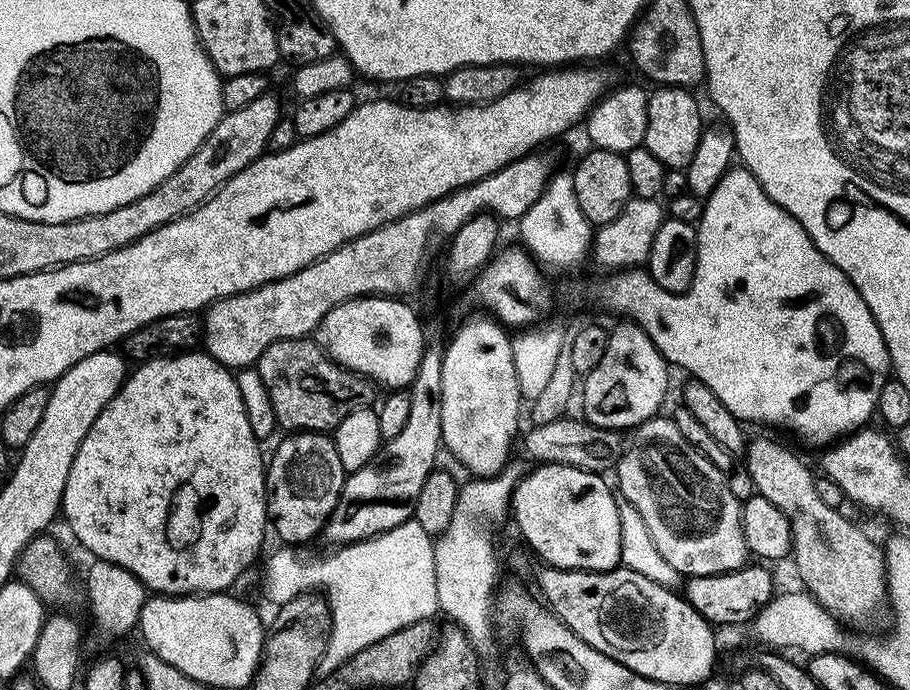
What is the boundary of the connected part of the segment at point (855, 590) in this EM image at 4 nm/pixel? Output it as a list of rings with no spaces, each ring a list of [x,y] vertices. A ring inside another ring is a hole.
[[[764,436],[749,439],[747,458],[753,489],[766,502],[774,502],[790,522],[791,559],[796,560],[796,572],[808,595],[841,621],[850,619],[862,624],[872,619],[878,608],[883,604],[885,607],[888,595],[884,548],[820,497],[811,470],[778,441]]]

